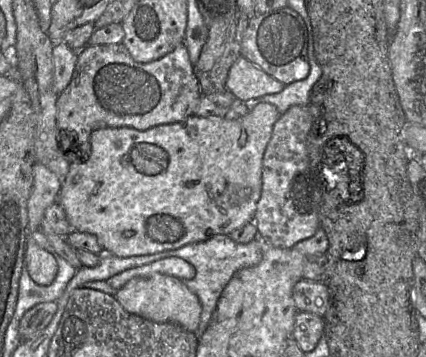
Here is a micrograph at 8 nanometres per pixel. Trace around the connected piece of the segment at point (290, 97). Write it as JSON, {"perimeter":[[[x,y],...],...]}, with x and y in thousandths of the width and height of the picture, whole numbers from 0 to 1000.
{"perimeter":[[[723,95],[721,157],[728,199],[718,218],[669,238],[667,249],[646,263],[627,263],[599,280],[582,280],[592,297],[608,286],[624,286],[648,297],[657,319],[669,317],[690,294],[721,297],[728,280],[730,252],[756,207],[754,188],[737,160],[735,115]]]}

